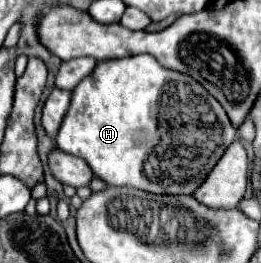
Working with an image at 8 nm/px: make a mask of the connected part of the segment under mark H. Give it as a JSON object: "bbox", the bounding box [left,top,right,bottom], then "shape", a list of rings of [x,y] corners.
{"bbox":[55,54,237,194],"shape":[[[137,54],[137,56],[129,56],[129,58],[97,62],[95,70],[75,86],[73,100],[69,104],[67,116],[61,122],[61,128],[59,128],[59,134],[57,134],[55,140],[57,140],[59,150],[83,158],[91,166],[93,174],[97,178],[101,178],[107,186],[131,186],[131,188],[145,190],[145,192],[151,192],[151,194],[193,194],[201,186],[201,182],[207,178],[207,174],[213,170],[213,166],[219,162],[219,158],[229,148],[229,144],[237,140],[237,128],[233,128],[233,124],[229,122],[229,118],[227,118],[225,110],[221,108],[221,104],[197,80],[193,80],[187,74],[161,68],[159,62],[151,54]]]}

